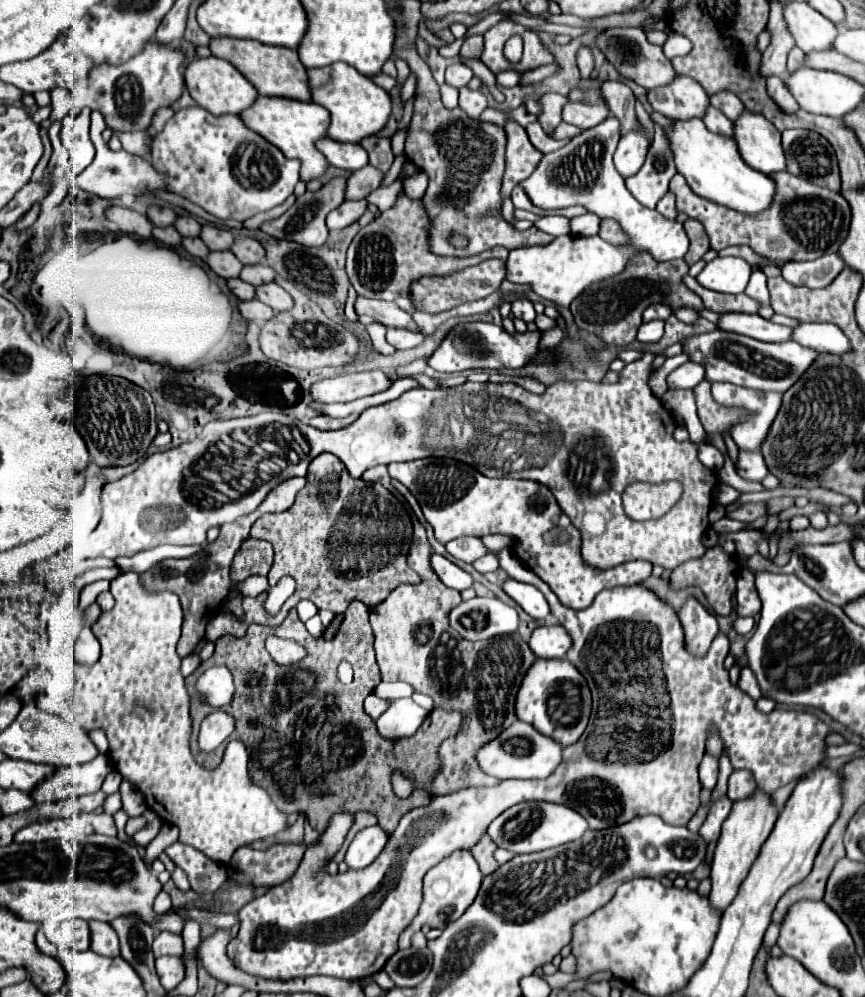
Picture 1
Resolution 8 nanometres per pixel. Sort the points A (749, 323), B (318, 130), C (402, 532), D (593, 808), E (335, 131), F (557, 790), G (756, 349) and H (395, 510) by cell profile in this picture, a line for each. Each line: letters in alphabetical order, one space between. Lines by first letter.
A
B
C H
D F
E
G

